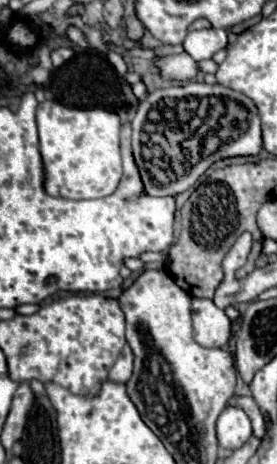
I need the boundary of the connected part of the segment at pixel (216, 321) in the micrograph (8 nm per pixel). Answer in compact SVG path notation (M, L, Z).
M194 298L192 320L194 320L194 338L200 346L220 348L232 336L232 320L224 314L224 310L216 308L212 300Z

